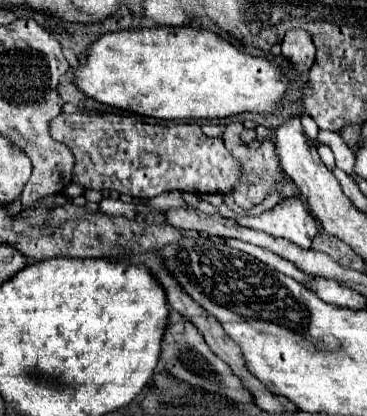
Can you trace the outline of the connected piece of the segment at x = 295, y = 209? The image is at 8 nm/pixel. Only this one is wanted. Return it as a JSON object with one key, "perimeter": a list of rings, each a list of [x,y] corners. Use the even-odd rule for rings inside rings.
{"perimeter":[[[286,197],[262,215],[234,215],[234,219],[244,227],[264,231],[272,237],[288,239],[302,249],[310,249],[312,239],[318,235],[318,221],[310,215],[308,207],[298,197]]]}

